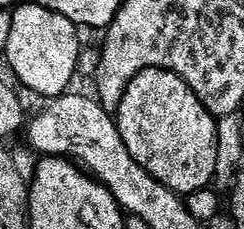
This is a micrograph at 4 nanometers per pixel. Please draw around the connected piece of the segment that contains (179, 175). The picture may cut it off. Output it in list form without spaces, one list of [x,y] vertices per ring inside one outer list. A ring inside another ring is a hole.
[[[150,67],[133,77],[115,112],[125,147],[146,172],[175,194],[186,197],[214,182],[218,122],[188,83],[163,67]]]

